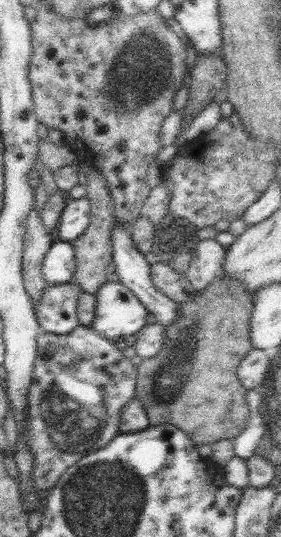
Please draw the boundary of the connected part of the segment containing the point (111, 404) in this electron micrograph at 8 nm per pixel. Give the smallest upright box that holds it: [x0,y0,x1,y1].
[24,325,136,494]

